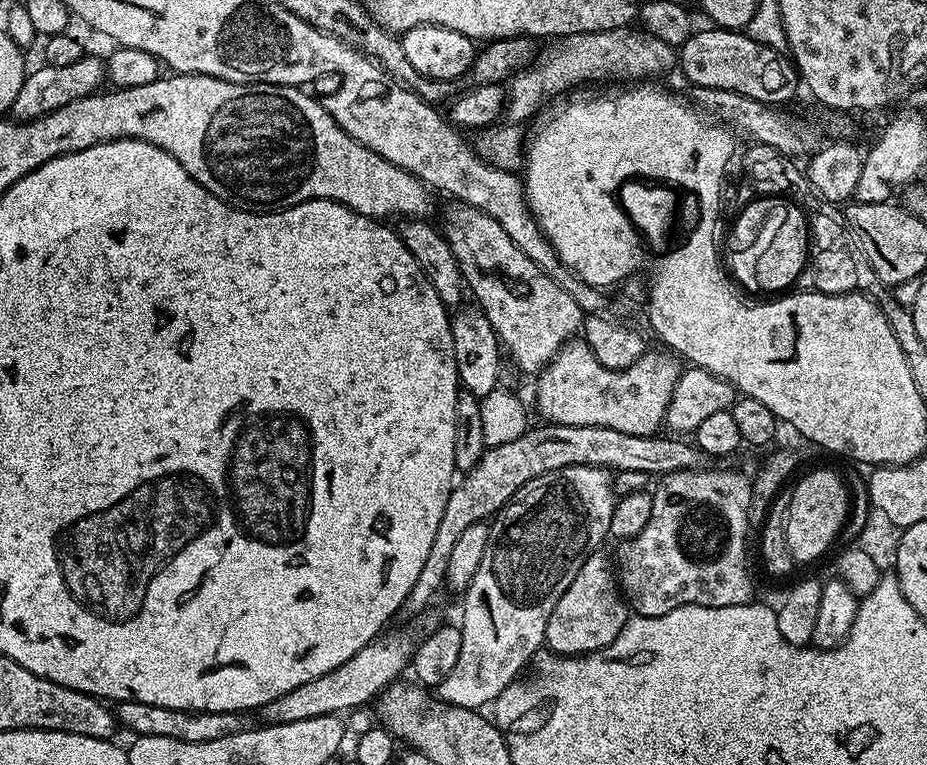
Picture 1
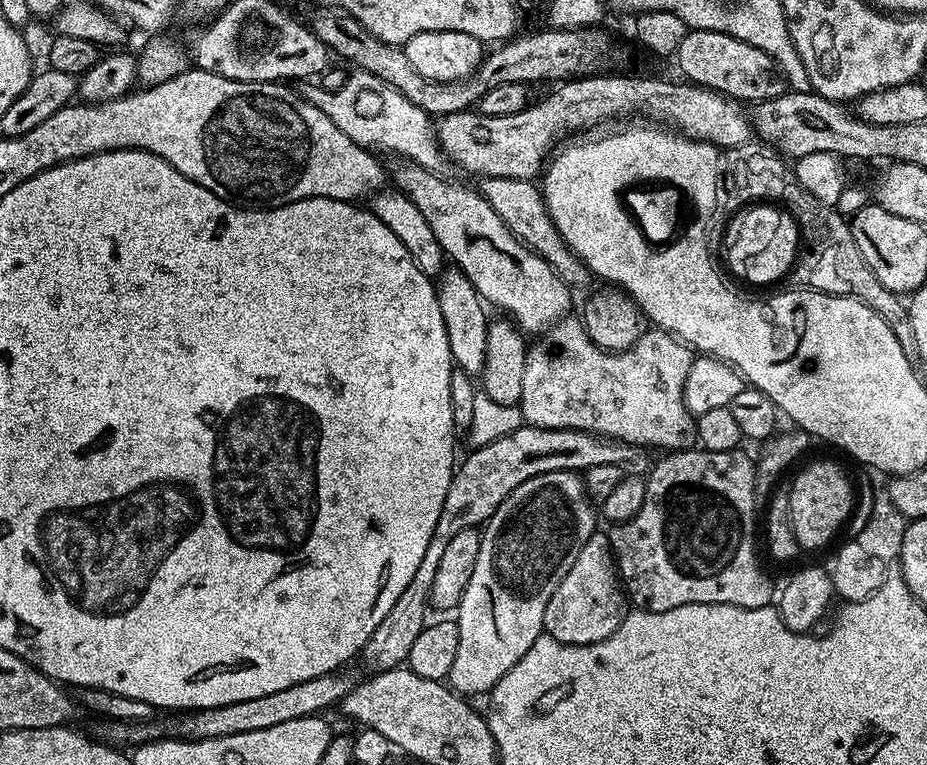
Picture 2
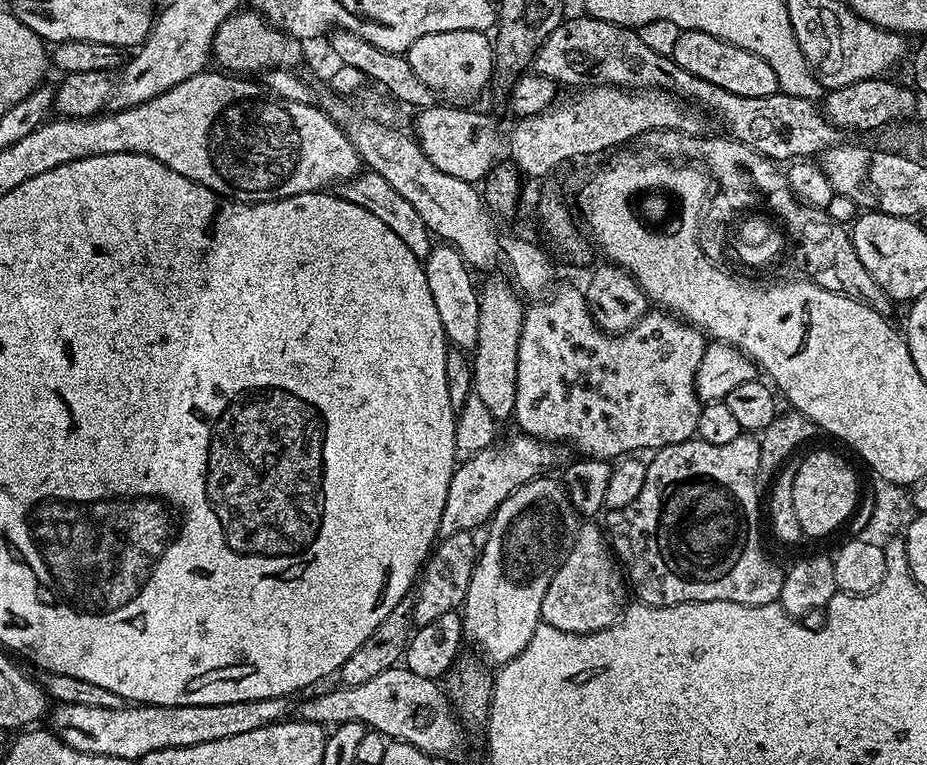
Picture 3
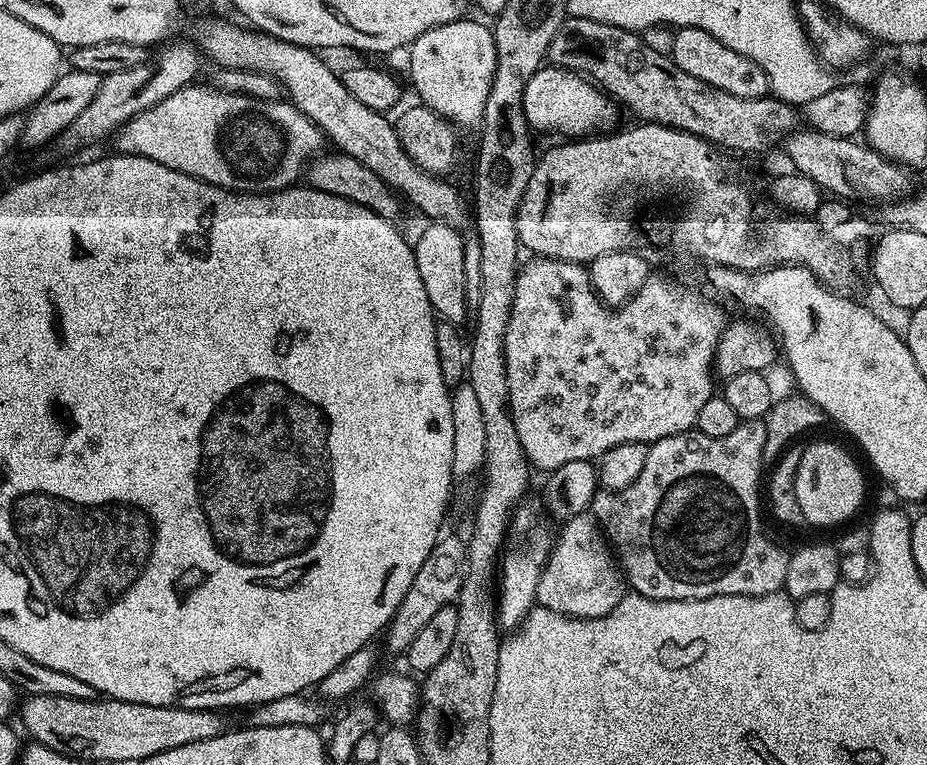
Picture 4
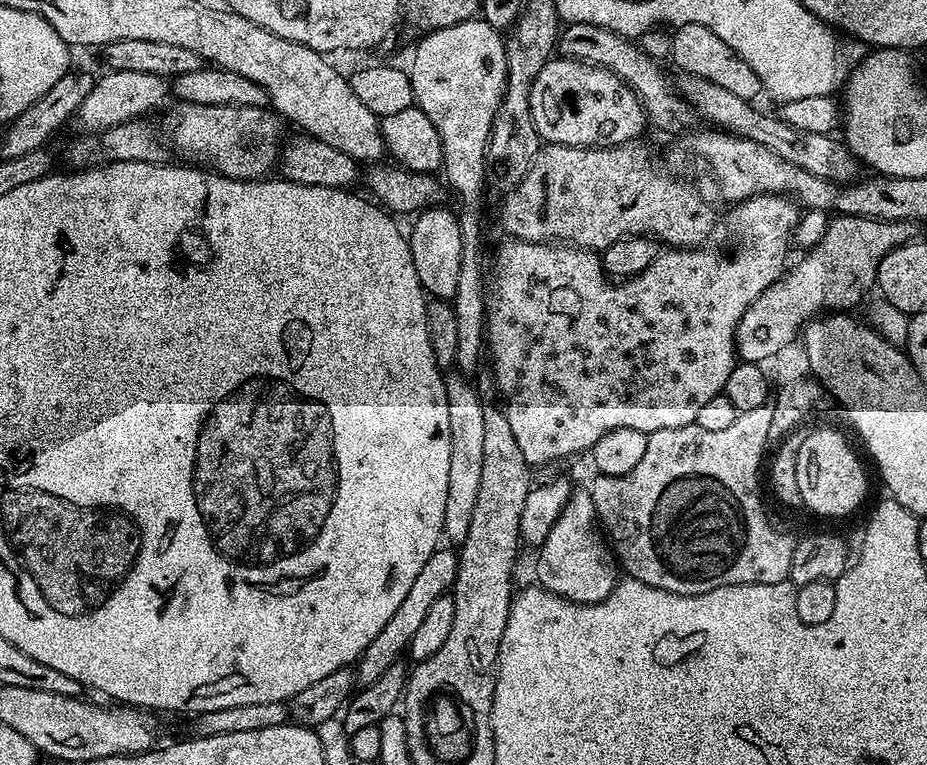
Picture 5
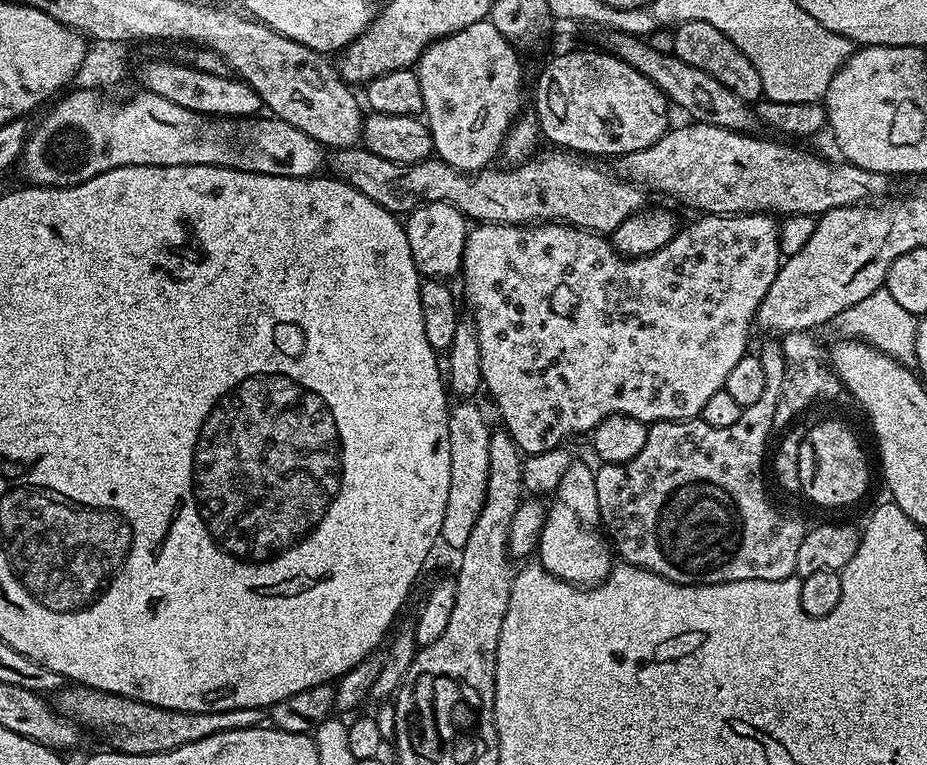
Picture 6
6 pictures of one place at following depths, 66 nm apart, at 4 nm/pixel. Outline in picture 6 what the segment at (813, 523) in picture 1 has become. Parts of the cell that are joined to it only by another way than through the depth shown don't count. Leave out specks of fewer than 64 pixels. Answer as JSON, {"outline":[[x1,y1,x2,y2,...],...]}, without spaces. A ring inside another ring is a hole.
{"outline":[[824,420,805,431,798,450,800,492,824,508,844,508,864,496,868,488,868,460,856,436,840,420]]}

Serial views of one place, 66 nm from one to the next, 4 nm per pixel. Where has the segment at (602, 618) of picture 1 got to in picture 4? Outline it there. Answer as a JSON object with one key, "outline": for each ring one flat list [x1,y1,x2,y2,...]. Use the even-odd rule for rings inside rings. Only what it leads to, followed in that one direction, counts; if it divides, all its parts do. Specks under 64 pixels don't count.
{"outline":[[590,512,575,514,567,520,569,521,563,526,561,532,559,529,557,538,553,543,552,552,548,556,548,564,538,582,537,605,541,608,554,610,555,613,561,613,564,616,574,616,580,619,604,617,626,594,626,584,622,579,619,565,603,529,597,523,593,514]]}

